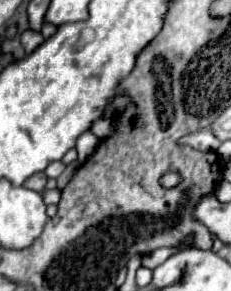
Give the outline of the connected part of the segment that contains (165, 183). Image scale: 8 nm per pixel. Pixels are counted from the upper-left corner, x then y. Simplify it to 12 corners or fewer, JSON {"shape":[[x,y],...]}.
{"shape":[[177,171],[161,175],[159,183],[165,189],[173,189],[181,183]]}

